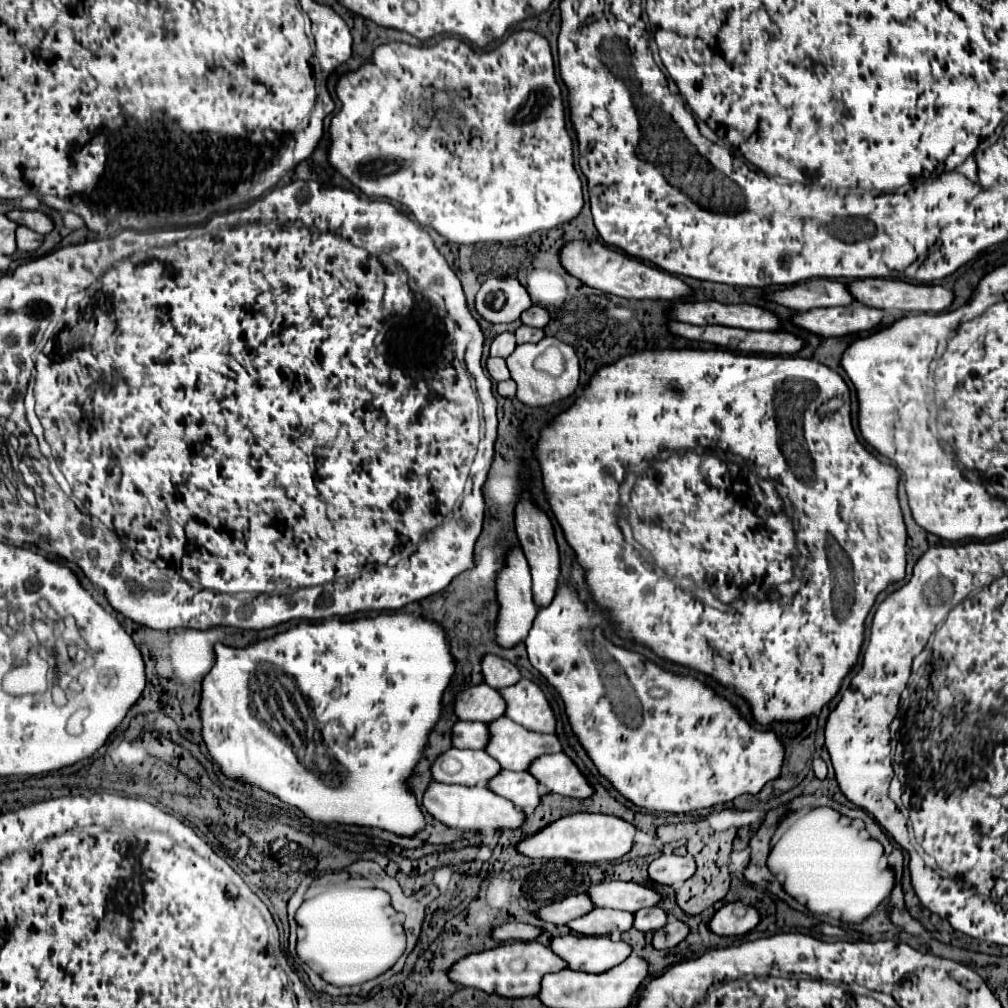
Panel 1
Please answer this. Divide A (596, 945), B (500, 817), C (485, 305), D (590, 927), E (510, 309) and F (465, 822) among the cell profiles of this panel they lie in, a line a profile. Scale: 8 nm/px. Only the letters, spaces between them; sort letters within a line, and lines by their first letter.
A
B F
C E
D

